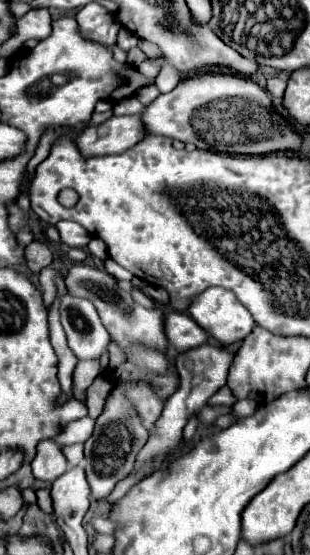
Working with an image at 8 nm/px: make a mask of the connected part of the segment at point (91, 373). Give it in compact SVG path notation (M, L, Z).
M81 361L73 371L73 397L85 403L85 391L91 387L95 377L99 375L99 361Z

